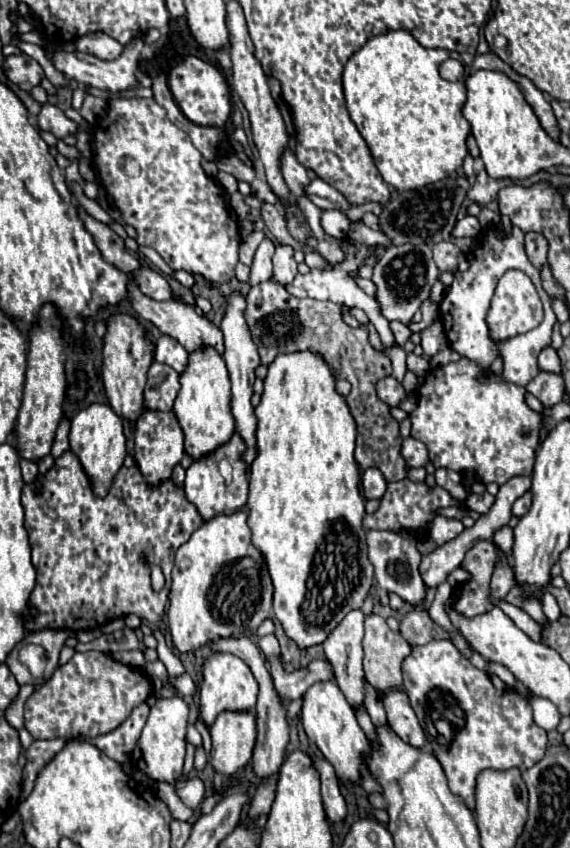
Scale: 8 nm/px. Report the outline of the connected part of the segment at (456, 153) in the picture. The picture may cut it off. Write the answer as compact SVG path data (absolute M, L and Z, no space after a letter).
M389 30L369 38L343 68L343 92L351 120L369 144L383 180L399 190L415 190L447 178L463 164L463 158L467 156L465 140L469 134L469 122L461 114L467 100L465 80L445 82L439 76L439 64L449 56L449 50L421 46L409 30Z

